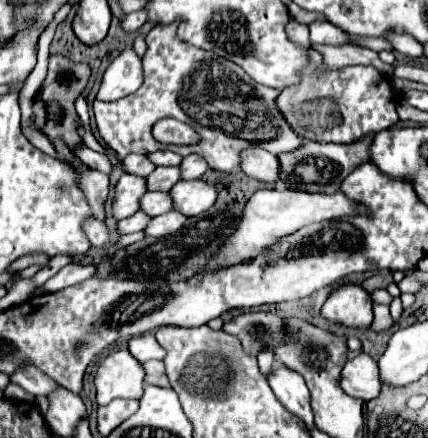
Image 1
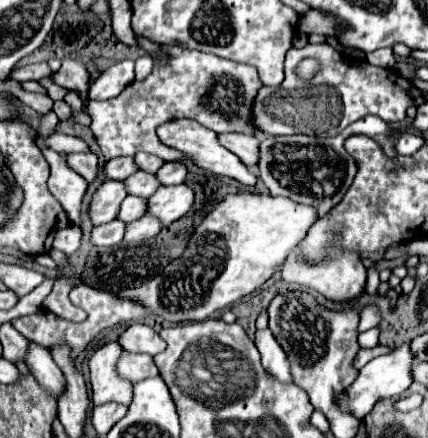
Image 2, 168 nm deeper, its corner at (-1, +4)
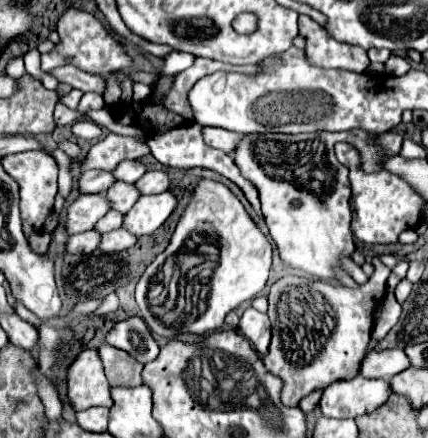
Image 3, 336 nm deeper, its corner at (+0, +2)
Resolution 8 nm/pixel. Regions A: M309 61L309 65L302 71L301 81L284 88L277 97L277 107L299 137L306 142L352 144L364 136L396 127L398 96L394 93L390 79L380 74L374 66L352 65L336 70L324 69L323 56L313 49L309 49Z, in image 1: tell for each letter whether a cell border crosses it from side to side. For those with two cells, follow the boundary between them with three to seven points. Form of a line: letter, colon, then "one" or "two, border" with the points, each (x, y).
A: one

